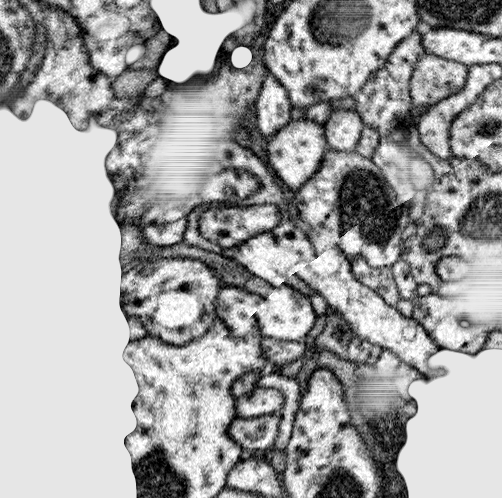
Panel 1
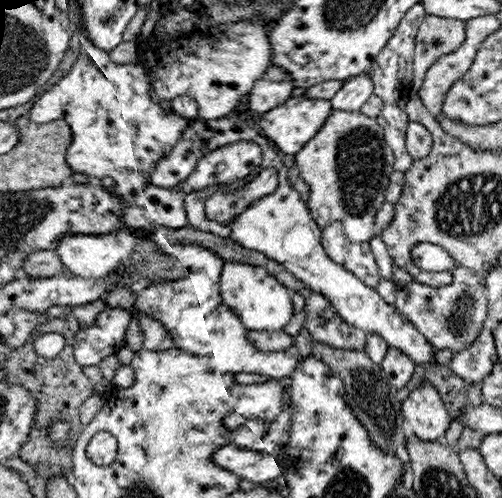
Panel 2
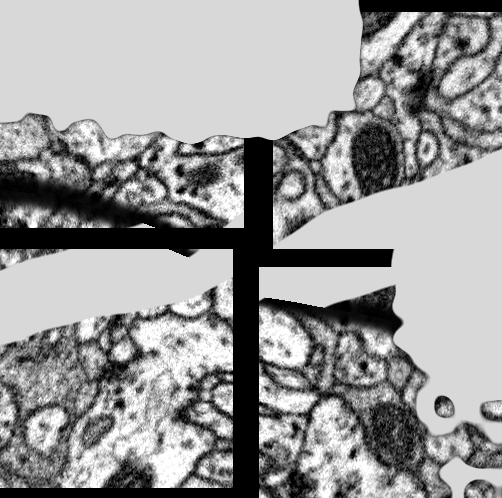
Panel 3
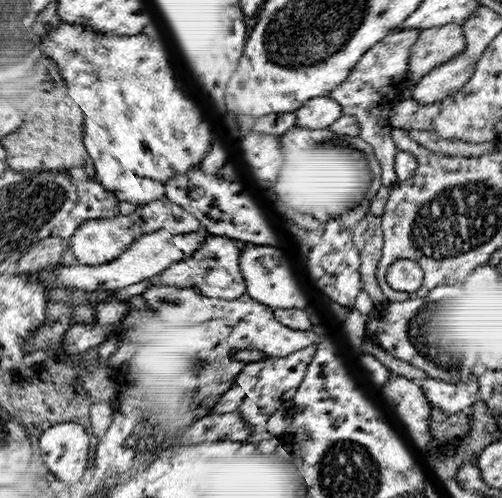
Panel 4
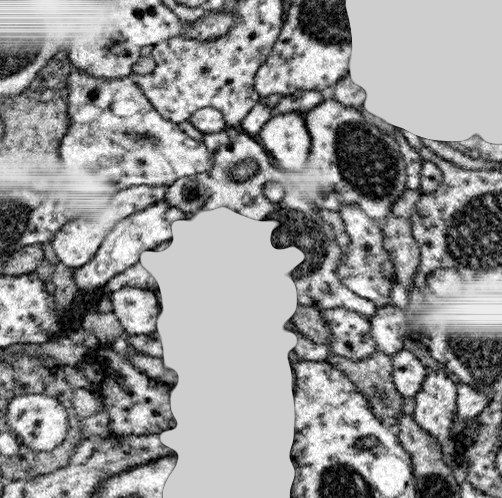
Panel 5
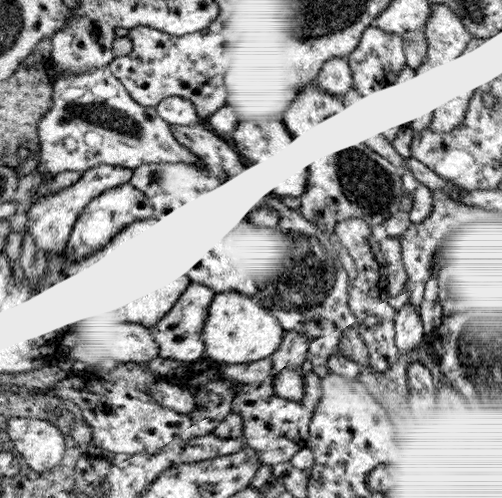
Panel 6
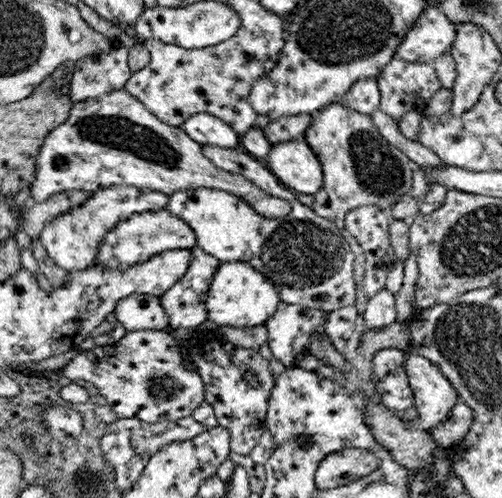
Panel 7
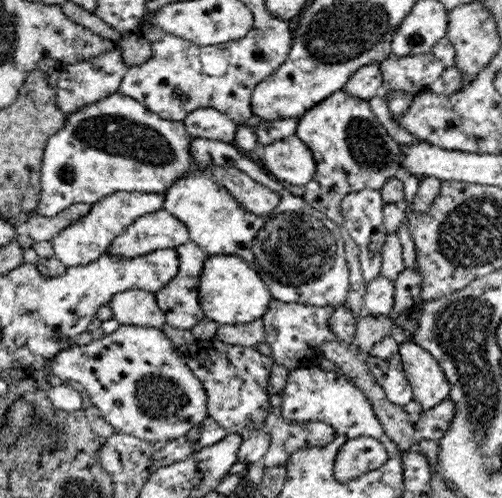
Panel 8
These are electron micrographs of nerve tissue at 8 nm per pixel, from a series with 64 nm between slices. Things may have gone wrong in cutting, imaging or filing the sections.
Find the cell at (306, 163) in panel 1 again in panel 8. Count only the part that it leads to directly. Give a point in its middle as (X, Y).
(289, 161)

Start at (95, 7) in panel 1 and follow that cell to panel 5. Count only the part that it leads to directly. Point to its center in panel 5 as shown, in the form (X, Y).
(109, 37)

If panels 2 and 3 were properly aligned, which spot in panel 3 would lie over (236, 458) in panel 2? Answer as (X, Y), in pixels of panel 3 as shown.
(214, 415)

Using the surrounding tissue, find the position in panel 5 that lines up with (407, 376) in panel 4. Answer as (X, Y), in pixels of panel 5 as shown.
(445, 378)

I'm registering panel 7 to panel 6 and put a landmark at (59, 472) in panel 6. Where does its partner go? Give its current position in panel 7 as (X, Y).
(80, 448)

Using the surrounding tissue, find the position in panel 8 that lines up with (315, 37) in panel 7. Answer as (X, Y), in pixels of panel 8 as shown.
(318, 38)

